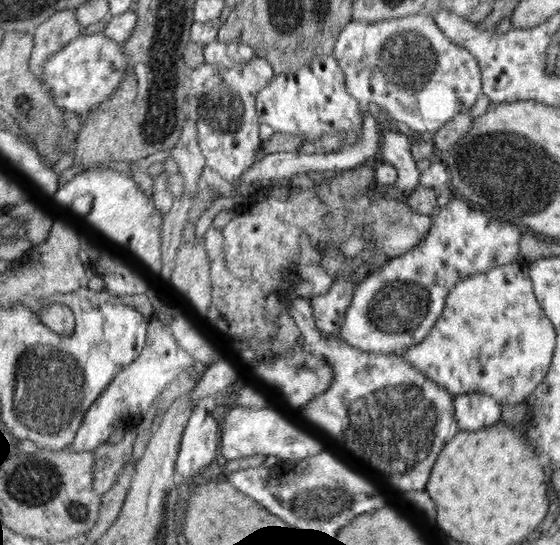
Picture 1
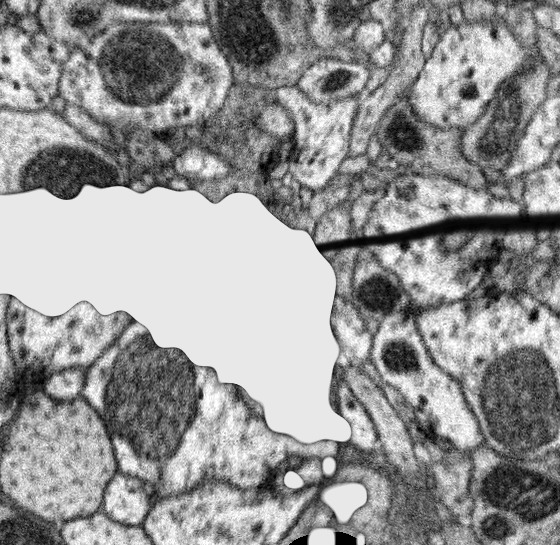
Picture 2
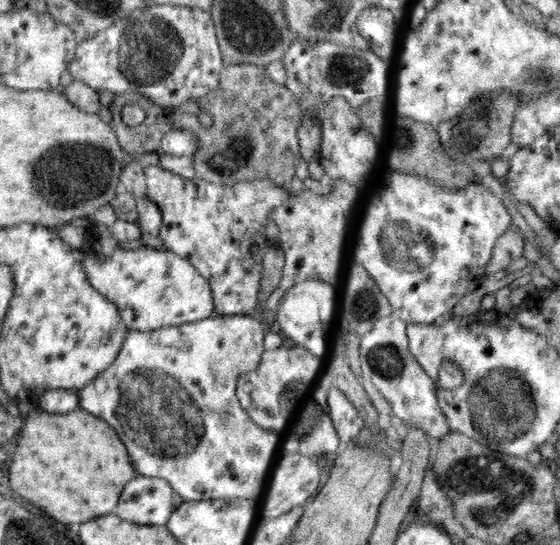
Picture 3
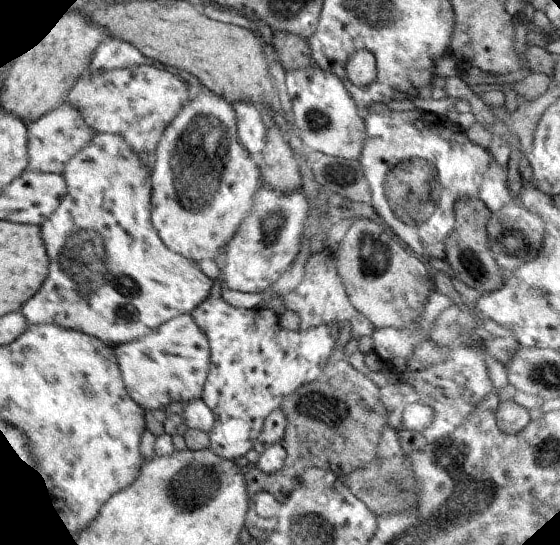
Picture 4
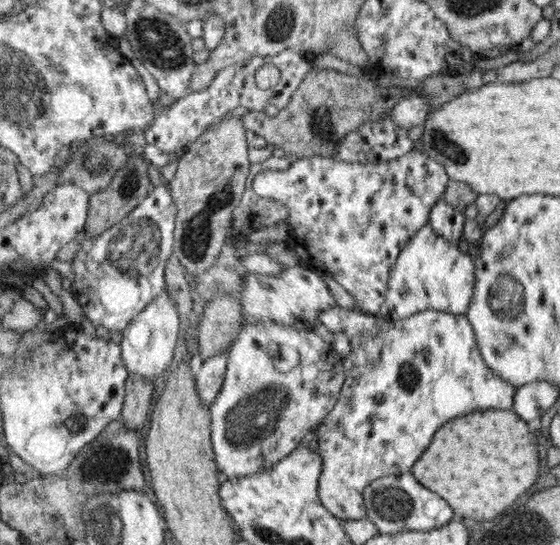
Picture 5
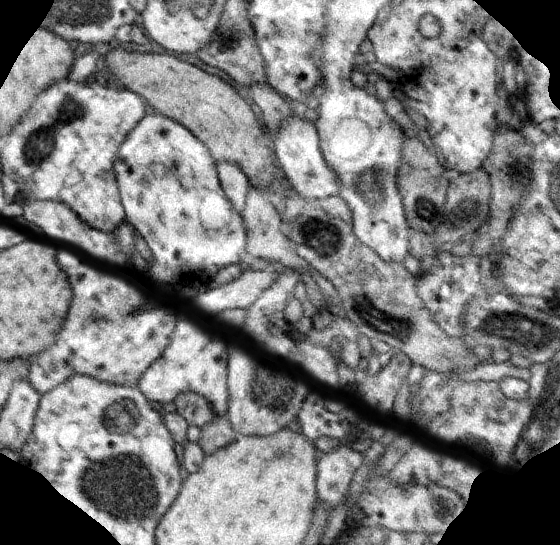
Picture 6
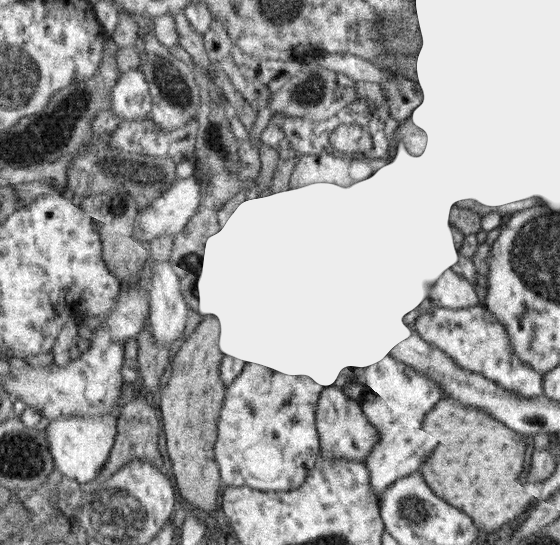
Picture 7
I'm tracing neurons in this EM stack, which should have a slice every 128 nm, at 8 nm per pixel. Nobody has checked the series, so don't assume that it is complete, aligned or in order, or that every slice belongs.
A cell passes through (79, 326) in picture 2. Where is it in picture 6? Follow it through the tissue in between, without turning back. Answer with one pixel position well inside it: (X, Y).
(100, 466)

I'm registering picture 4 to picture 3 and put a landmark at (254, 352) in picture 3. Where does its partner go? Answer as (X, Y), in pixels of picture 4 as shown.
(196, 259)

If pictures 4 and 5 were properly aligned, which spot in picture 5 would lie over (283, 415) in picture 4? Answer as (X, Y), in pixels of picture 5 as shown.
(360, 154)

